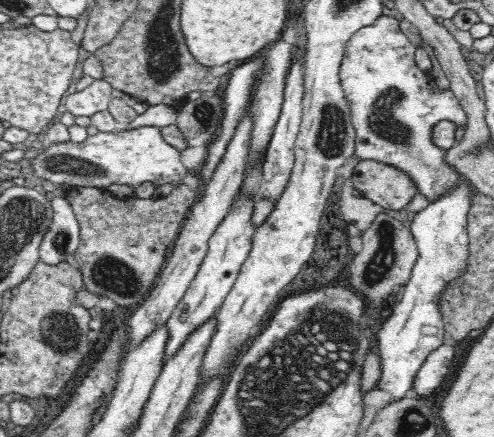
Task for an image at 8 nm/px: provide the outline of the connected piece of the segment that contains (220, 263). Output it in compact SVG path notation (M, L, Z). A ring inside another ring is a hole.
M241 187L233 196L226 216L220 221L220 224L216 225L212 236L208 239L208 252L200 263L198 272L166 322L170 336L168 336L168 344L166 344L164 362L169 356L172 356L173 352L176 352L186 337L195 330L196 325L202 324L208 317L214 316L214 311L222 306L226 295L240 274L242 264L250 257L253 248L252 240L254 240L257 229L256 223L252 219L257 199L258 197Z

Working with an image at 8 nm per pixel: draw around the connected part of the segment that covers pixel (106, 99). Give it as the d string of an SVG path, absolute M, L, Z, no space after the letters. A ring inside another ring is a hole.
M95 79L83 90L75 91L66 96L64 107L74 117L92 117L96 112L109 109L110 101L113 99L113 86L106 80Z

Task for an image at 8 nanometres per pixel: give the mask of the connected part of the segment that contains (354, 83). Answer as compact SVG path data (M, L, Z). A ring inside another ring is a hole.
M393 14L380 15L372 24L356 31L345 46L344 56L339 66L339 79L350 108L351 122L356 130L355 154L364 160L376 160L390 164L406 172L415 182L418 193L433 201L448 188L456 186L463 176L456 169L443 163L446 152L432 145L432 126L440 120L456 125L456 129L467 128L468 113L451 90L438 90L431 74L424 74L415 61L416 48L400 28L400 21Z

